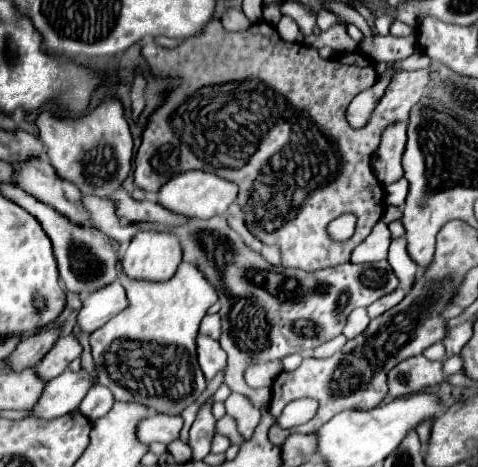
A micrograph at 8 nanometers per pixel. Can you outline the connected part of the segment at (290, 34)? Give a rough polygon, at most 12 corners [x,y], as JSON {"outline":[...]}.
{"outline":[[282,16],[276,30],[282,40],[304,42],[298,24]]}

